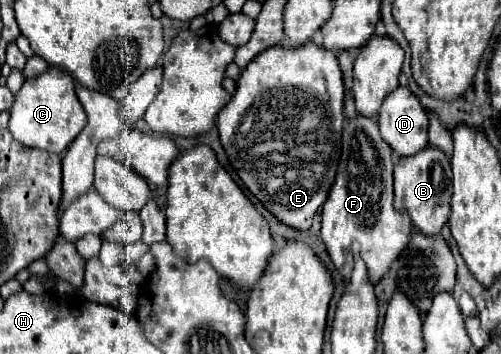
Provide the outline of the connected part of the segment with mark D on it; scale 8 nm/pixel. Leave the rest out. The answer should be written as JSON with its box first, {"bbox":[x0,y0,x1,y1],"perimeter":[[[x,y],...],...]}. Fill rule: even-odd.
{"bbox":[379,87,429,157],"perimeter":[[[397,87],[395,91],[391,91],[391,95],[387,95],[387,99],[383,99],[383,105],[379,109],[379,133],[381,137],[387,141],[387,145],[401,157],[409,157],[415,155],[417,151],[421,151],[423,147],[427,147],[427,125],[429,125],[429,115],[427,111],[423,111],[419,99],[411,93],[409,87]]]}

